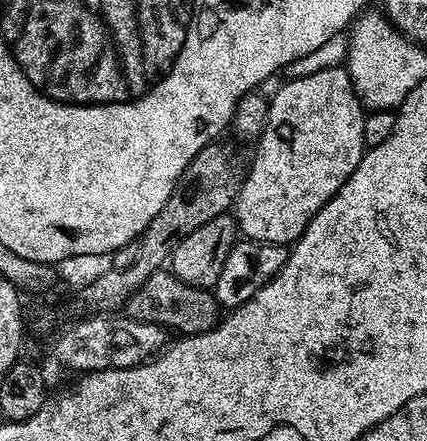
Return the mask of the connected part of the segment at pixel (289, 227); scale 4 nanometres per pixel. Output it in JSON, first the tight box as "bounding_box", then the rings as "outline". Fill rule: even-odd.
{"bounding_box":[233,66,365,245],"outline":[[[342,66],[321,69],[320,72],[311,73],[305,77],[288,78],[277,94],[269,99],[267,104],[267,122],[262,124],[257,136],[259,148],[255,151],[255,160],[250,160],[247,177],[244,179],[239,195],[235,199],[233,214],[239,223],[240,232],[249,239],[256,239],[262,243],[278,243],[280,245],[294,244],[296,239],[302,237],[303,230],[307,228],[309,221],[313,221],[315,214],[337,194],[341,189],[341,185],[347,183],[347,179],[353,173],[353,169],[357,169],[365,150],[363,146],[364,114],[365,108],[359,101],[359,94],[355,92],[355,86],[351,83],[351,76],[347,74]]]}

